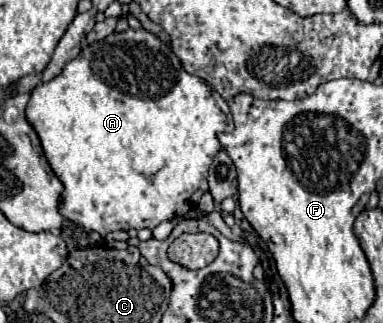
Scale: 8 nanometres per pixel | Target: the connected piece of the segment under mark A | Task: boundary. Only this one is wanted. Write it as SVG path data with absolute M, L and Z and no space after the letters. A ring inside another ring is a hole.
M127 29L97 49L101 51L85 49L53 81L37 85L25 109L53 173L65 185L61 213L83 231L97 231L101 237L117 229L139 231L155 229L163 221L177 223L207 191L207 169L221 151L217 133L235 125L215 105L207 83L185 73L179 57L157 35Z

